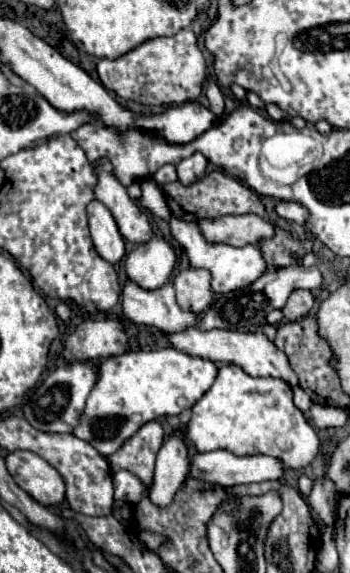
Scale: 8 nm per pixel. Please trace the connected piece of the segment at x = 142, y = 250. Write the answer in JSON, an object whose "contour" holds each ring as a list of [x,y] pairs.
{"contour":[[[153,237],[147,243],[137,245],[127,255],[125,273],[141,289],[153,291],[163,287],[169,281],[175,261],[177,261],[177,255],[173,247],[165,239]]]}

